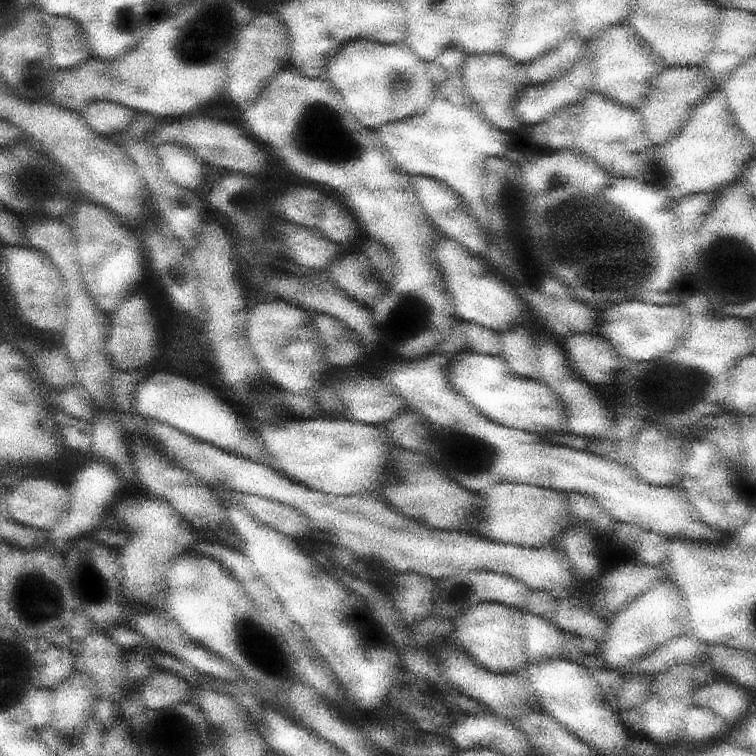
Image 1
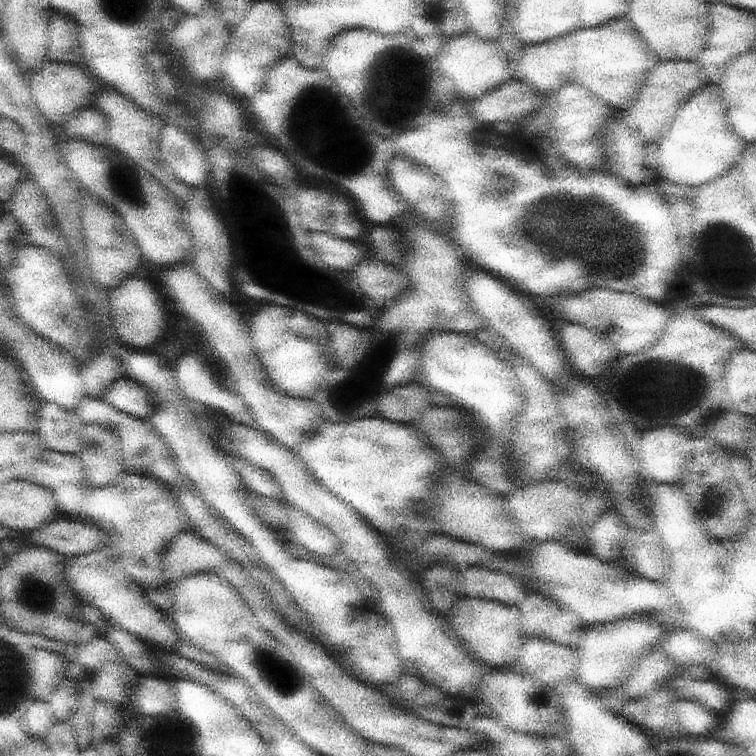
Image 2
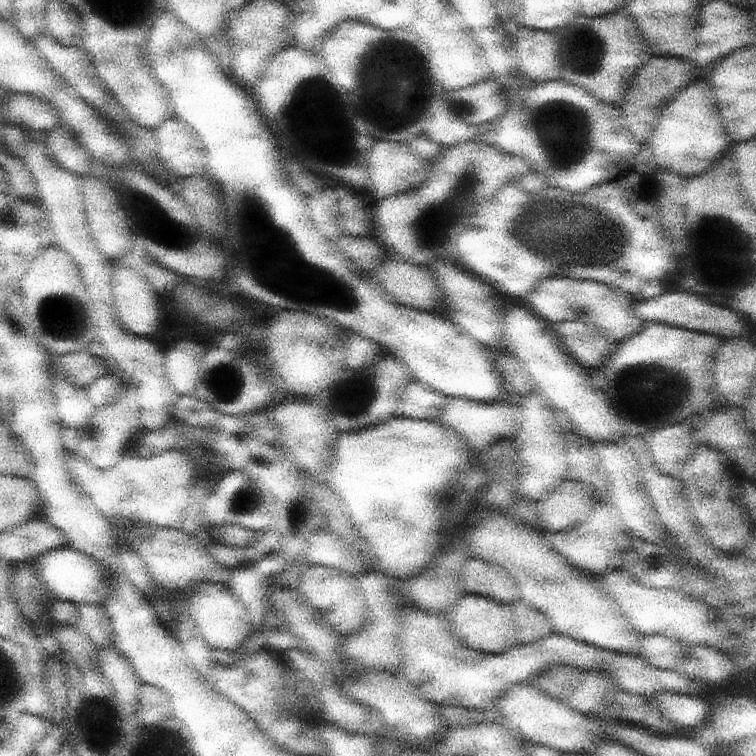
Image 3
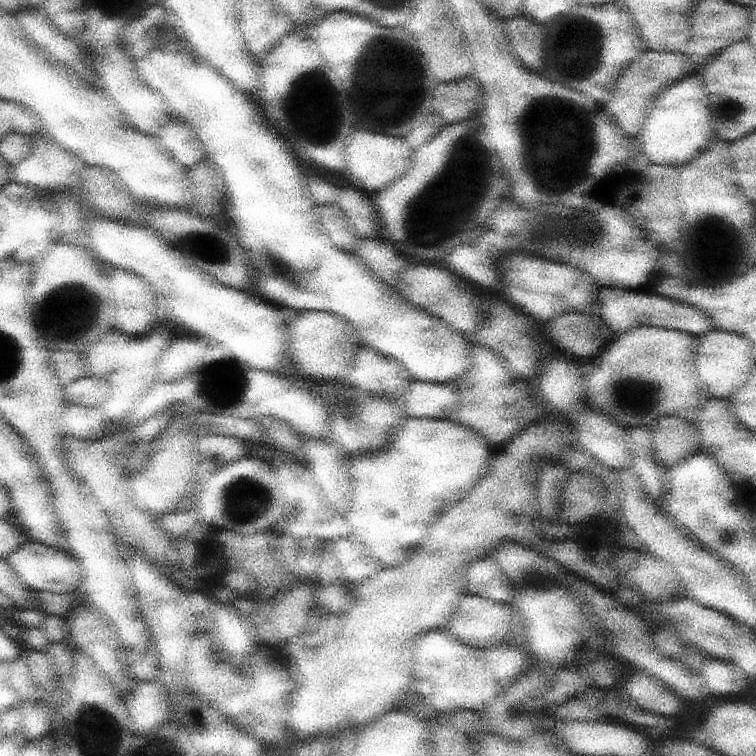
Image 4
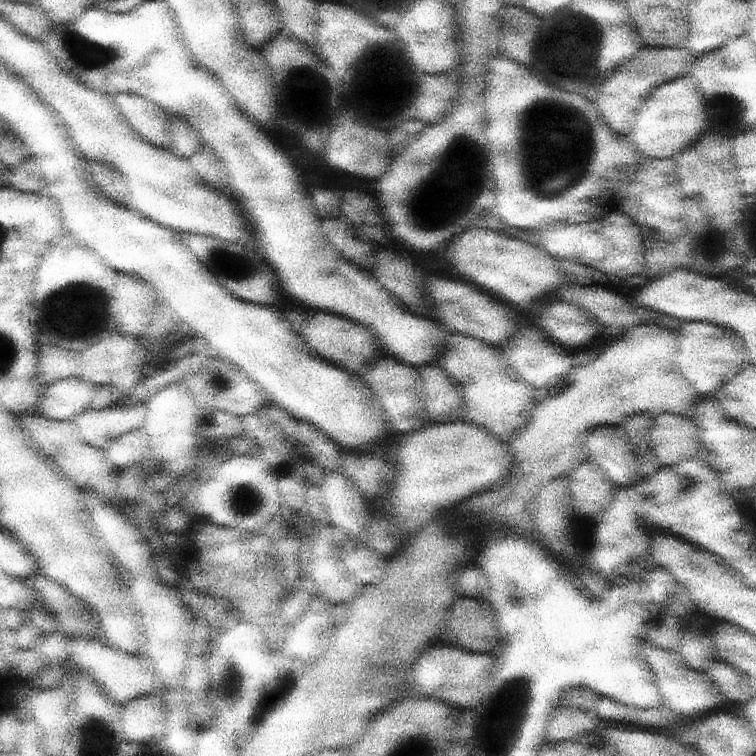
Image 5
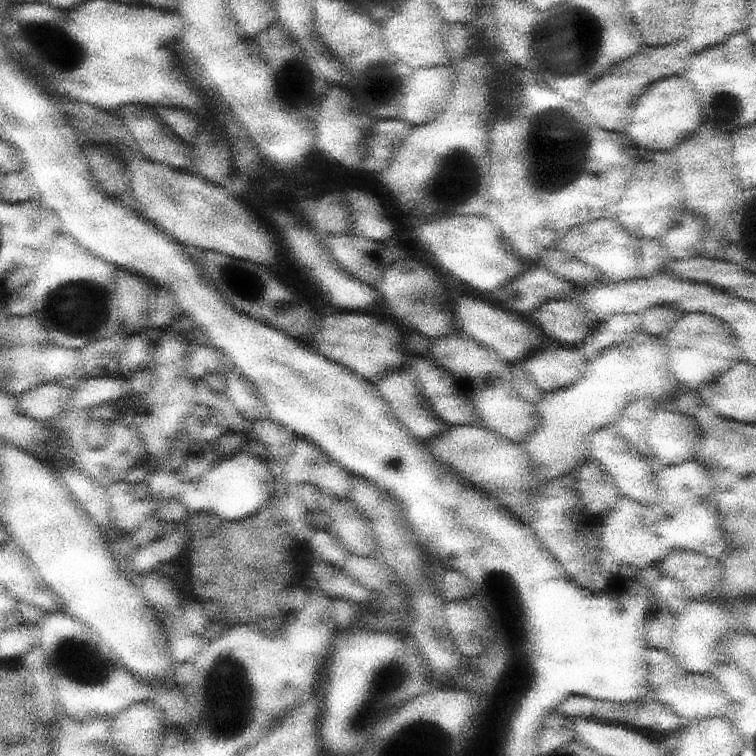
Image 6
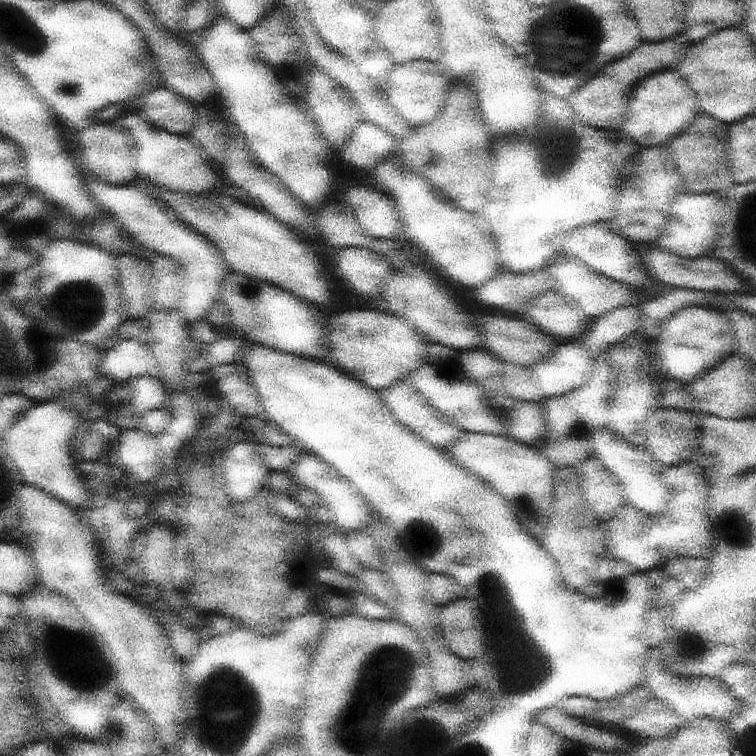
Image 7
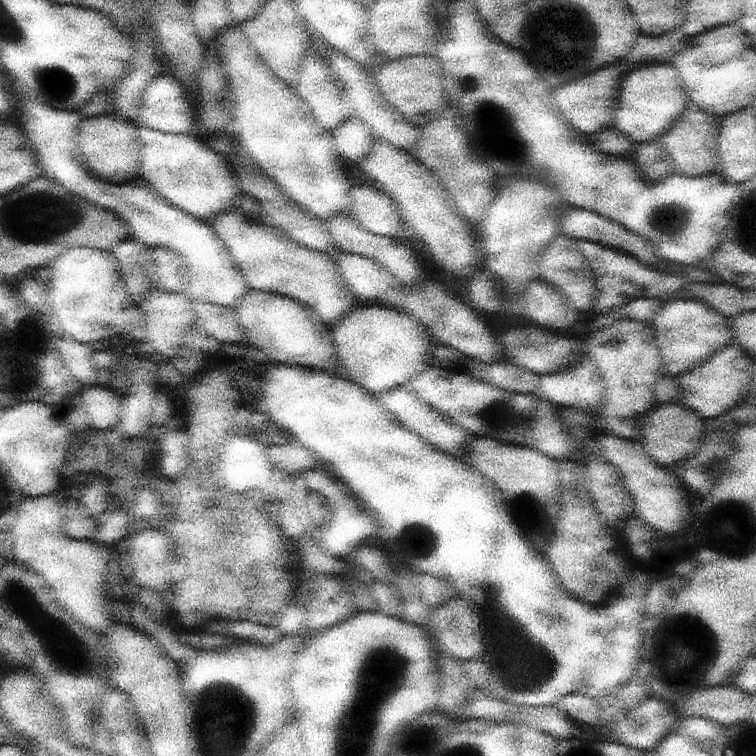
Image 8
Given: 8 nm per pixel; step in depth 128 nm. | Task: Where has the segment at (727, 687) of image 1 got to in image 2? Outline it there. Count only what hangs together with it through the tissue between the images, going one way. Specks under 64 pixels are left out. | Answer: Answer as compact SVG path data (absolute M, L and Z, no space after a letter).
M673 677L667 680L673 686L679 698L701 703L702 706L716 714L723 715L732 702L728 688L718 682L693 680L687 677Z

